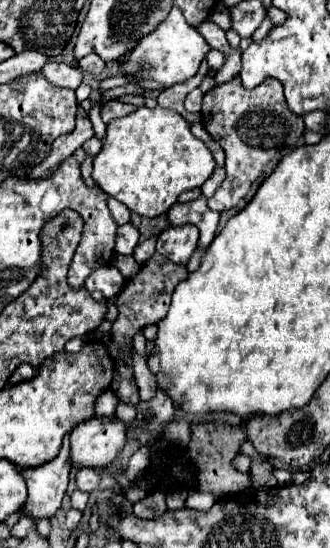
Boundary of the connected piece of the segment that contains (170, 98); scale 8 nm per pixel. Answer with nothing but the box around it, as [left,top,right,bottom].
[157,59,207,125]

